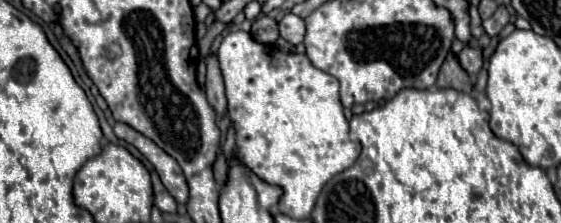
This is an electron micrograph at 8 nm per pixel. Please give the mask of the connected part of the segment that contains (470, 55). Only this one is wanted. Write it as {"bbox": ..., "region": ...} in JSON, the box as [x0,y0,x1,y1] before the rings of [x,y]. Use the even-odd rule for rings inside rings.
{"bbox":[457,47,483,77],"region":[[[465,47],[459,55],[457,55],[461,67],[473,77],[479,73],[479,69],[483,67],[483,59],[481,59],[481,51],[477,47]]]}

